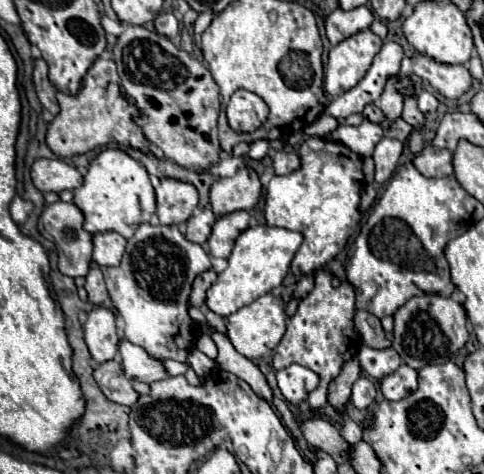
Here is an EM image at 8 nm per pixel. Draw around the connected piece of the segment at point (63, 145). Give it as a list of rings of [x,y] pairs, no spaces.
[[[97,58],[93,66],[87,70],[81,90],[71,96],[57,92],[57,102],[59,102],[59,114],[49,122],[45,142],[51,148],[53,154],[65,158],[65,156],[75,156],[75,154],[85,154],[97,146],[105,144],[127,144],[133,148],[149,150],[143,142],[143,134],[139,126],[133,124],[131,114],[135,114],[135,106],[125,100],[119,88],[119,76],[115,70],[115,62],[111,58]]]

